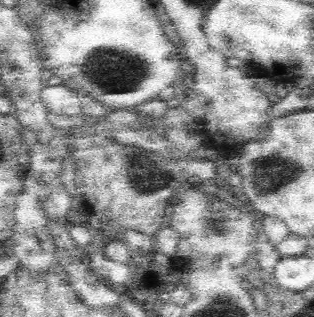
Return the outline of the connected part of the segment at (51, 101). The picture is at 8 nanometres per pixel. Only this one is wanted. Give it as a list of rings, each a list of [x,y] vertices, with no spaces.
[[[45,85],[45,89],[41,91],[41,101],[51,117],[57,117],[61,113],[79,115],[79,113],[83,113],[79,95],[81,93],[73,91],[69,85],[55,85],[55,87]]]

